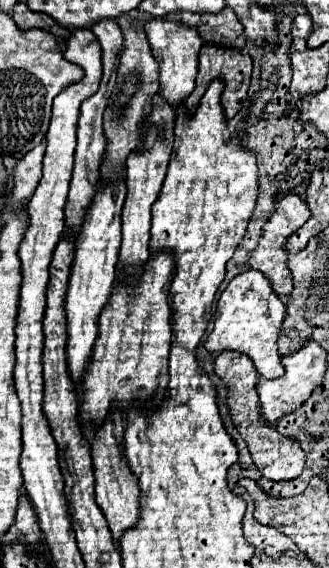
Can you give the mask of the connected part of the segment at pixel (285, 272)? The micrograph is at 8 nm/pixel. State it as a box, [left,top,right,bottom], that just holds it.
[248,194,310,298]

